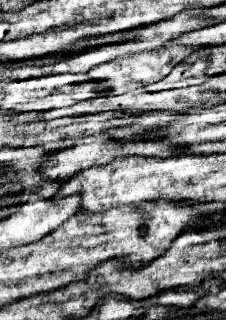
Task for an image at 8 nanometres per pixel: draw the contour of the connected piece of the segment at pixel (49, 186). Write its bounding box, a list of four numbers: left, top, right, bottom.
[39,179,62,199]

